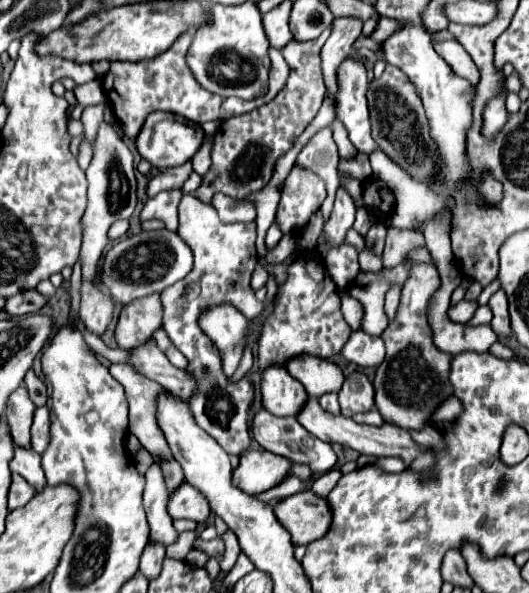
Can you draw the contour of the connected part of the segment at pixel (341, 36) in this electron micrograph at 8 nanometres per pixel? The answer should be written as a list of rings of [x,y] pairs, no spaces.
[[[336,19],[332,27],[332,35],[322,47],[322,73],[326,83],[326,93],[332,99],[332,105],[336,107],[336,73],[342,61],[346,61],[352,55],[352,45],[362,33],[362,21],[358,19]]]

